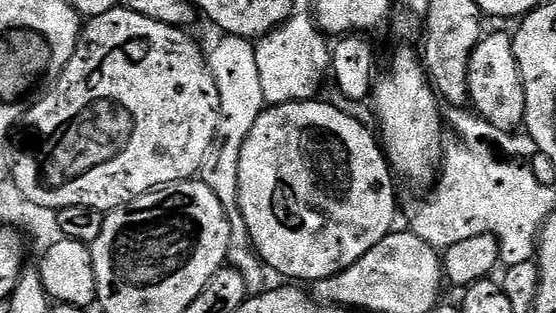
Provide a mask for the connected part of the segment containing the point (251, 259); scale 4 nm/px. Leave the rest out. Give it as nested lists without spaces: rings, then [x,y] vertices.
[[[218,36],[213,50],[208,50],[209,70],[215,79],[215,87],[219,91],[220,114],[217,119],[217,130],[211,139],[211,147],[207,147],[207,155],[203,155],[203,163],[199,179],[215,195],[219,195],[219,203],[223,203],[225,214],[229,217],[231,235],[229,239],[228,264],[243,279],[246,290],[256,295],[266,288],[265,273],[267,266],[253,247],[253,240],[247,231],[247,223],[241,217],[239,207],[239,159],[243,155],[243,143],[247,143],[247,135],[251,135],[251,127],[255,127],[255,119],[264,113],[267,104],[259,79],[258,64],[255,63],[255,44],[248,37]]]

